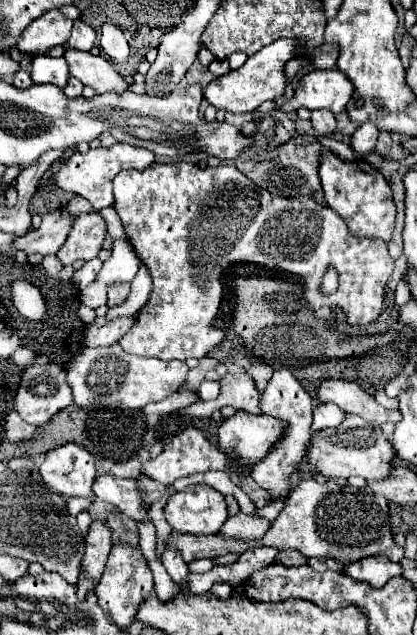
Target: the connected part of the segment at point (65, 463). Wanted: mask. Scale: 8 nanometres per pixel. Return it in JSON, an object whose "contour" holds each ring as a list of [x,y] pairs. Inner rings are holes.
{"contour":[[[68,442],[66,446],[46,452],[40,476],[54,492],[66,498],[92,498],[94,458],[86,448]]]}

